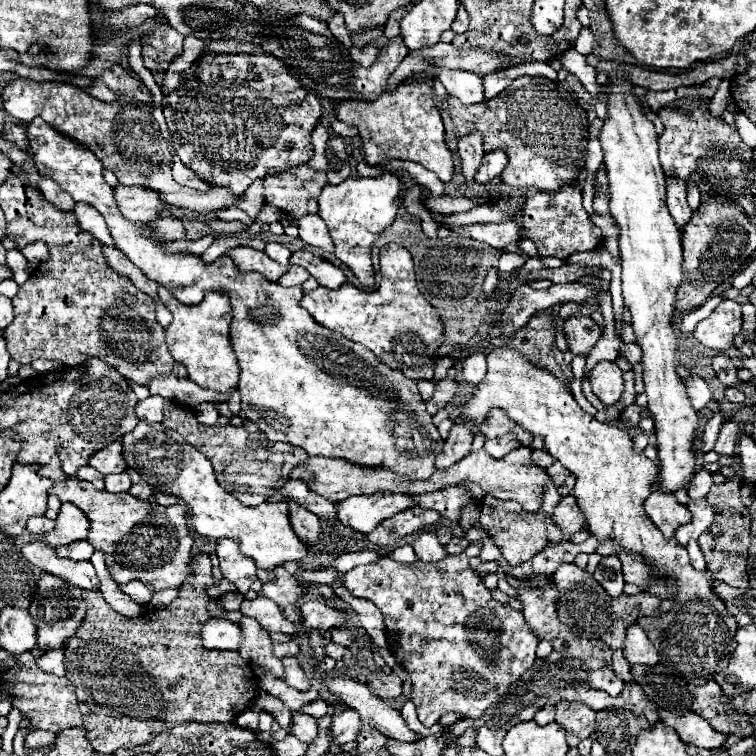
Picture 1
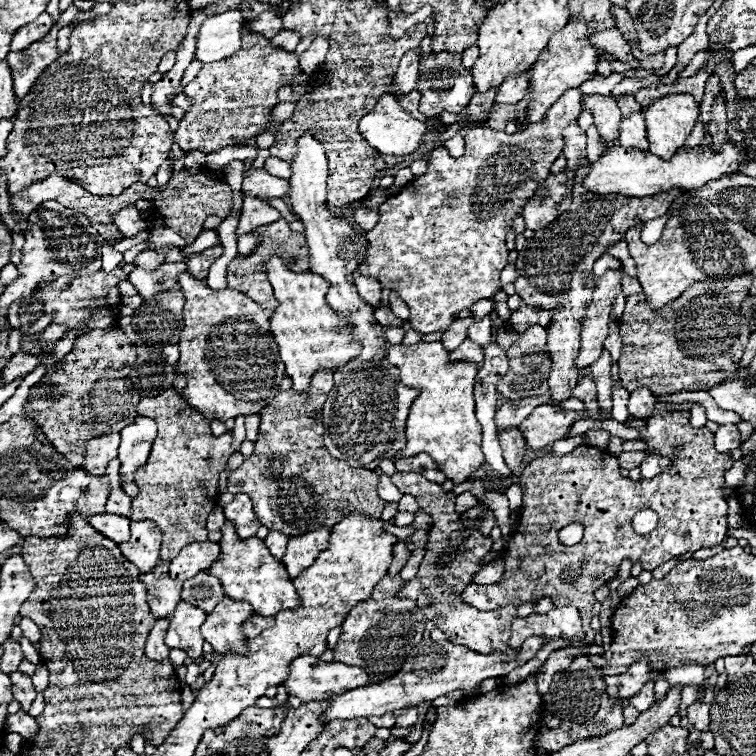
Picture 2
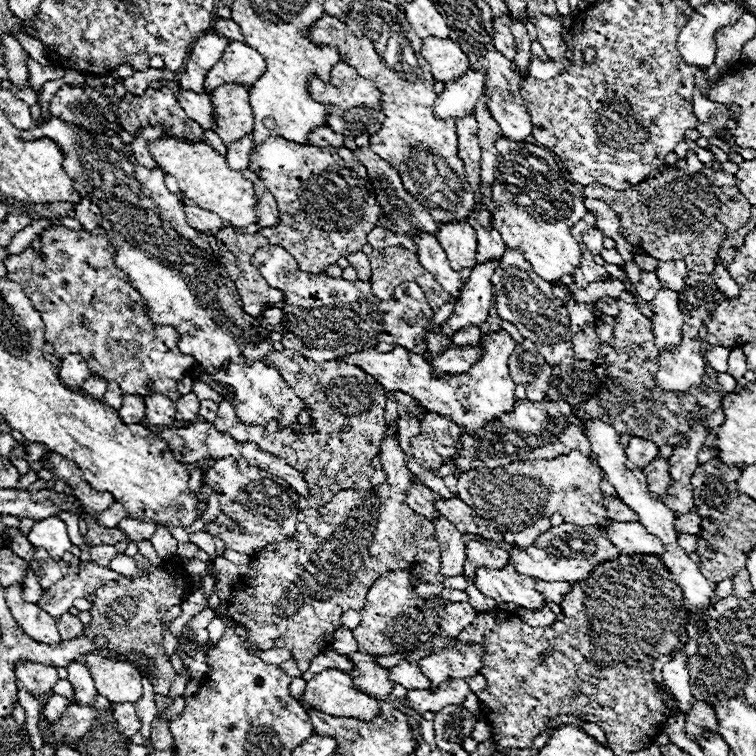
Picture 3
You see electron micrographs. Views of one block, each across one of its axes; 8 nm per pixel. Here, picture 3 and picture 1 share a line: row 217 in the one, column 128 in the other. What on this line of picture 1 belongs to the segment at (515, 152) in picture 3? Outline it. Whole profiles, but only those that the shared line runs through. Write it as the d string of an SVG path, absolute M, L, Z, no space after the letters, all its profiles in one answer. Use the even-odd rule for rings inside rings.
M54 454L52 460L38 470L42 476L54 480L48 494L58 496L60 502L76 504L90 520L88 542L106 554L108 570L116 584L128 584L132 580L144 582L150 590L180 588L188 576L188 560L192 560L192 534L186 520L184 504L160 506L154 502L136 500L130 494L110 494L96 490L90 482L76 476L66 476L60 468L60 460Z

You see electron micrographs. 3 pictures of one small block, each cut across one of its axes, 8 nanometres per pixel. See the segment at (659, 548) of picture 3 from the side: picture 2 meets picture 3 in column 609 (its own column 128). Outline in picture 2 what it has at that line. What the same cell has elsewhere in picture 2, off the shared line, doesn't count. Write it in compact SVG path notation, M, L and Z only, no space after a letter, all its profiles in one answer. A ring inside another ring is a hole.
M94 514L88 520L100 534L114 540L116 544L126 542L130 538L130 520L120 518L118 514Z

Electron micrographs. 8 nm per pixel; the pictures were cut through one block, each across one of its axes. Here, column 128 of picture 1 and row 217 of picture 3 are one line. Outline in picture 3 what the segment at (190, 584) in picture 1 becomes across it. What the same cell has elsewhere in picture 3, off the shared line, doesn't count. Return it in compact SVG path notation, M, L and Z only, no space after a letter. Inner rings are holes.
M684 160L666 166L660 176L628 190L614 190L592 182L592 186L584 186L584 196L606 202L618 214L622 234L632 246L638 246L656 260L682 260L688 270L702 274L714 270L714 256L722 242L750 220L750 204L740 194L734 174L708 166L690 174Z

